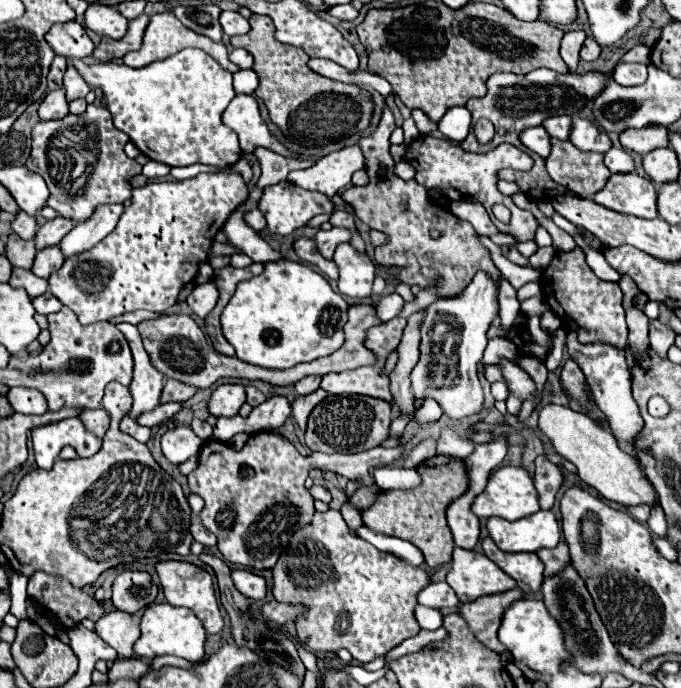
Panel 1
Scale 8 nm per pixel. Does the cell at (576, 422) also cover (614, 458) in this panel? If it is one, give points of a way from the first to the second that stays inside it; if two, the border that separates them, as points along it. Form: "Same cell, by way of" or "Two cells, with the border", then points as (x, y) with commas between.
Same cell, by way of (600, 435)

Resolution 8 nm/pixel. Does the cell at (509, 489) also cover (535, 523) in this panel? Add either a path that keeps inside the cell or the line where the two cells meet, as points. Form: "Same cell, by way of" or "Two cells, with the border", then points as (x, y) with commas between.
Two cells, with the border (487, 519), (500, 517), (513, 522), (534, 514), (534, 512), (538, 512), (541, 509)

